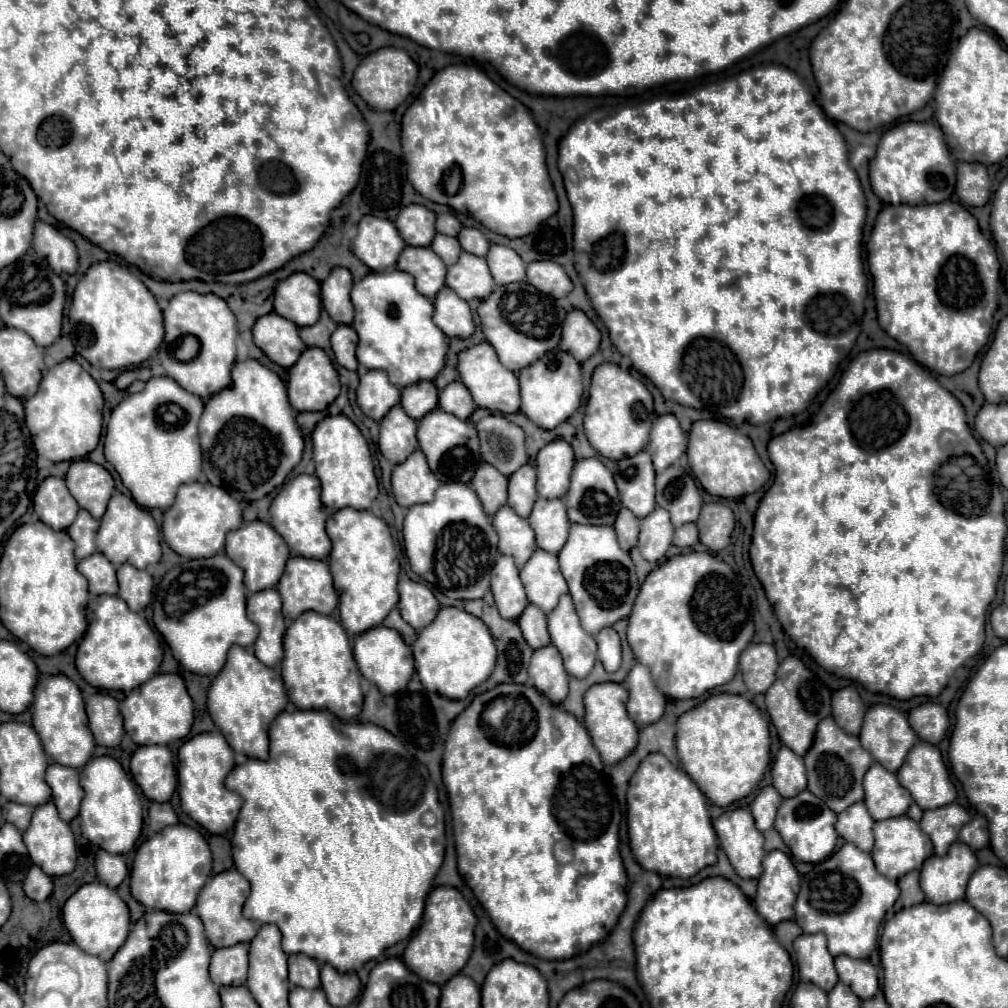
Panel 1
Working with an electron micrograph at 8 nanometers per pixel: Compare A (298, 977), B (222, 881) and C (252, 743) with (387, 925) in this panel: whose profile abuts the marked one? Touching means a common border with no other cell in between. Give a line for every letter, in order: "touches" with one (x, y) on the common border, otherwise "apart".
A: touches (307, 956)
B: touches (247, 896)
C: touches (268, 739)

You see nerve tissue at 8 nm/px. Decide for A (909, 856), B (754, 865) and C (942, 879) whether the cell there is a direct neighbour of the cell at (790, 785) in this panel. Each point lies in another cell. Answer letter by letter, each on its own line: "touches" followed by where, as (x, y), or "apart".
A: apart
B: apart
C: apart

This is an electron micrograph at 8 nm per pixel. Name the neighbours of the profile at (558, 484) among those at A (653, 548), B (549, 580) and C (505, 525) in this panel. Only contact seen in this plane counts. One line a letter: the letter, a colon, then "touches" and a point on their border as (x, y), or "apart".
A: apart
B: apart
C: apart

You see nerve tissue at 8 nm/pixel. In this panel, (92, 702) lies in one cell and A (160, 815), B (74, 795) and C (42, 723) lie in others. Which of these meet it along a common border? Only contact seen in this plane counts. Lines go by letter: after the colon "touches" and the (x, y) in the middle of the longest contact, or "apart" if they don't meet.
A: apart
B: apart
C: touches (88, 722)

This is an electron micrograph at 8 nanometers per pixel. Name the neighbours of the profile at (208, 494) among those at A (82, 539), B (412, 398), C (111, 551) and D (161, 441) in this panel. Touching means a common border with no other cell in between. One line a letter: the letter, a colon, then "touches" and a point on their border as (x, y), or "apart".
A: apart
B: apart
C: touches (160, 535)
D: touches (177, 491)

